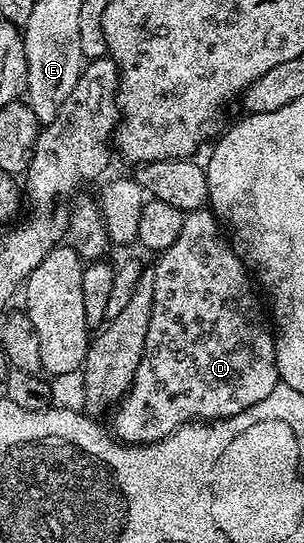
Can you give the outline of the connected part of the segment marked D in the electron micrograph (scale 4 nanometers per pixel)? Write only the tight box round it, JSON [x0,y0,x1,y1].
[112,209,280,445]

